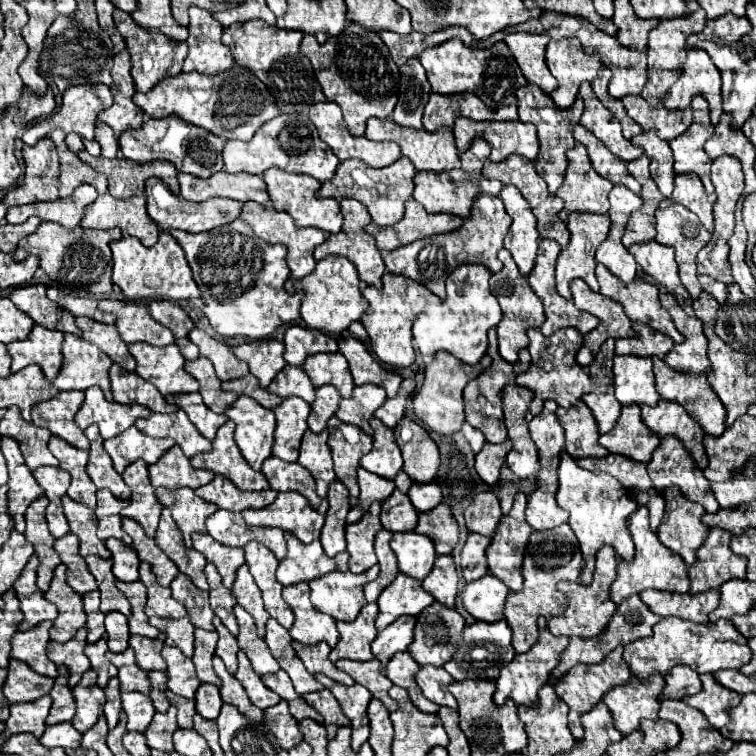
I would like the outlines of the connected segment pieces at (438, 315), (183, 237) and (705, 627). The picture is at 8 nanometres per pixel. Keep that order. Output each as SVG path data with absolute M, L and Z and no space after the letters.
M461 264L461 266L457 266L457 270L453 270L453 274L449 274L447 298L441 302L441 306L425 308L423 312L419 312L413 322L413 338L415 338L415 344L421 354L435 356L437 352L445 350L445 352L457 356L465 364L477 364L481 360L481 356L487 352L487 330L497 326L501 320L499 302L489 290L489 276L491 276L491 272L481 264Z
M243 220L201 234L189 234L183 230L165 232L171 234L185 250L185 258L205 302L203 312L221 336L247 336L261 340L277 326L299 318L301 300L297 296L289 296L283 288L289 278L285 246L263 242L253 234L253 230L249 230L249 226L245 226Z
M675 616L663 618L653 628L651 638L641 638L637 642L625 644L623 658L629 662L631 672L639 676L643 682L649 678L649 672L657 670L665 674L675 664L687 664L695 672L717 672L721 668L741 668L751 660L751 650L747 646L747 638L733 626L731 620L717 620L717 622L691 622L681 620Z

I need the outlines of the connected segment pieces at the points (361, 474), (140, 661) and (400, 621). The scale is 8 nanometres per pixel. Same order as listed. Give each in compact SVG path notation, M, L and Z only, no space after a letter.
M359 468L357 470L357 482L359 482L359 488L361 488L361 494L359 494L359 504L353 506L347 514L347 524L353 524L357 522L365 510L371 506L371 502L383 502L385 498L389 498L391 490L395 488L395 482L393 480L387 480L387 478L381 478L373 472L367 472L365 468Z
M159 634L157 638L141 638L141 636L131 636L129 646L135 650L137 666L145 672L151 670L165 670L165 660L161 658L161 650L165 644L165 636Z
M401 616L393 624L389 624L385 630L377 634L373 640L373 656L381 662L381 668L385 672L387 662L395 652L403 652L413 642L413 628L417 618L415 616Z

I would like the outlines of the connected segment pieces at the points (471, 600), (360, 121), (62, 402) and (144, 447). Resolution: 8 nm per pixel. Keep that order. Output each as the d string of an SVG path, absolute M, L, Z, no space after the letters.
M487 574L465 586L463 606L477 620L497 622L499 618L503 618L503 604L507 594L509 588L493 574Z
M351 24L337 38L329 38L329 42L325 42L325 44L319 44L313 36L305 36L301 40L301 54L311 60L315 76L317 76L327 100L337 102L339 108L343 110L343 118L353 136L363 136L367 118L371 118L371 116L389 118L391 116L393 106L397 104L397 64L393 62L393 58L389 58L387 46L381 42L381 38L373 30L367 30L359 24Z
M59 392L55 398L39 402L31 410L33 424L39 428L47 428L51 434L63 438L75 448L89 450L89 440L83 430L73 422L77 410L83 404L83 392Z
M135 426L125 430L117 438L105 440L105 450L109 452L109 456L113 460L113 468L119 474L129 464L133 464L135 460L141 460L141 458L147 464L155 464L165 454L165 450L169 450L171 446L175 446L175 442L169 442L167 438L165 440L145 438L145 434L141 434Z

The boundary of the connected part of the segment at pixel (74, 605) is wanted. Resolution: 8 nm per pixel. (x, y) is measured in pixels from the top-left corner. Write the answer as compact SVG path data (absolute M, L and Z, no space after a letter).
M65 564L55 568L51 588L45 592L45 600L53 602L59 610L59 616L53 620L51 640L65 642L75 636L75 632L85 626L85 612L81 610L81 596L65 582Z

